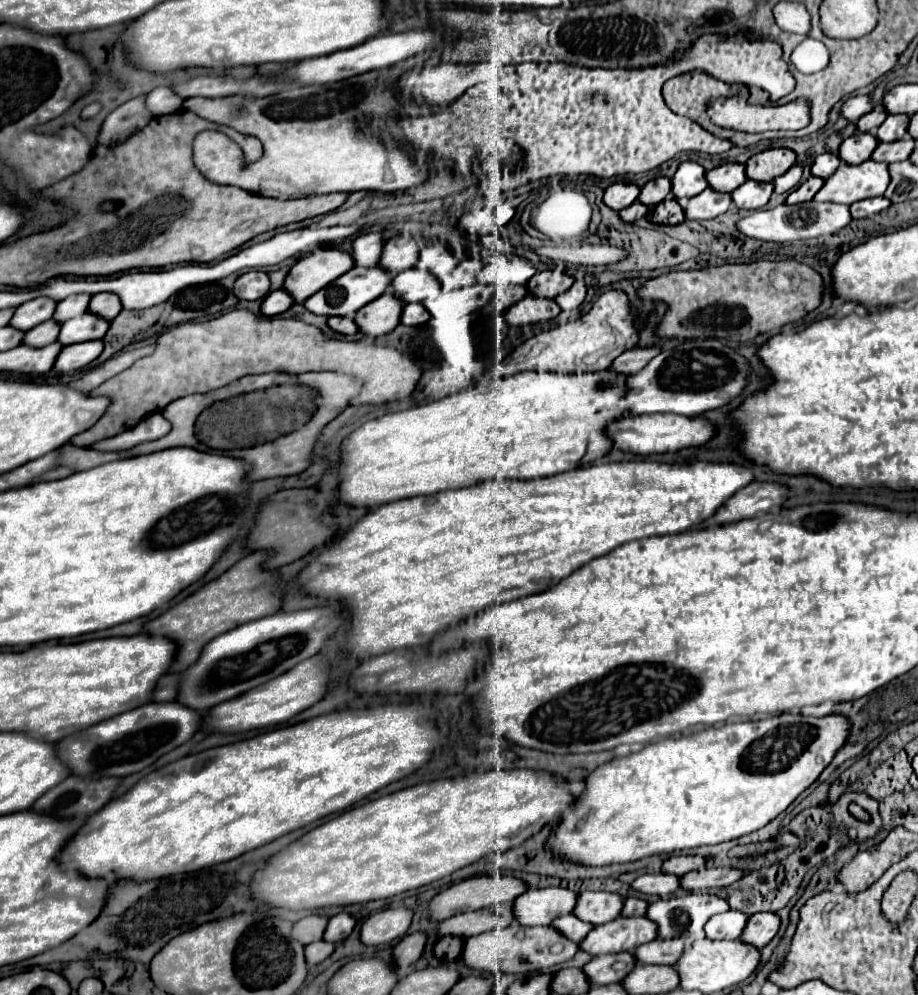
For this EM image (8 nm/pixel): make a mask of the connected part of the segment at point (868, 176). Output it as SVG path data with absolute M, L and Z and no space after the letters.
M873 159L859 165L841 163L839 169L825 181L823 189L813 201L831 201L851 205L861 199L883 195L889 185L889 171L885 163Z

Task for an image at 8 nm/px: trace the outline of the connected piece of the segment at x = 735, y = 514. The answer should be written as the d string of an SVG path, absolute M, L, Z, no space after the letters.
M751 483L747 485L747 489L739 489L739 493L735 493L735 497L731 497L731 501L727 501L727 505L723 505L723 509L719 509L715 517L711 517L711 521L703 521L703 525L699 527L705 529L717 523L735 523L739 519L755 517L775 505L781 505L785 501L785 495L787 489L783 485Z

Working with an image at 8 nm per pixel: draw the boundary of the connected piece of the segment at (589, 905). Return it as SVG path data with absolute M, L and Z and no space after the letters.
M583 891L577 897L573 915L591 925L601 925L613 921L623 907L623 899L617 893L607 891Z

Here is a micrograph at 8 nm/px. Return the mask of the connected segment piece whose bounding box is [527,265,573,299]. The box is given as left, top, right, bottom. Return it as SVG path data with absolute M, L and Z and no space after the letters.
M559 265L555 269L549 269L549 271L535 273L535 277L531 277L531 281L527 281L527 291L529 291L529 285L533 281L541 283L541 297L547 297L547 299L557 297L559 293L567 291L573 285L573 279L565 273L563 265Z

